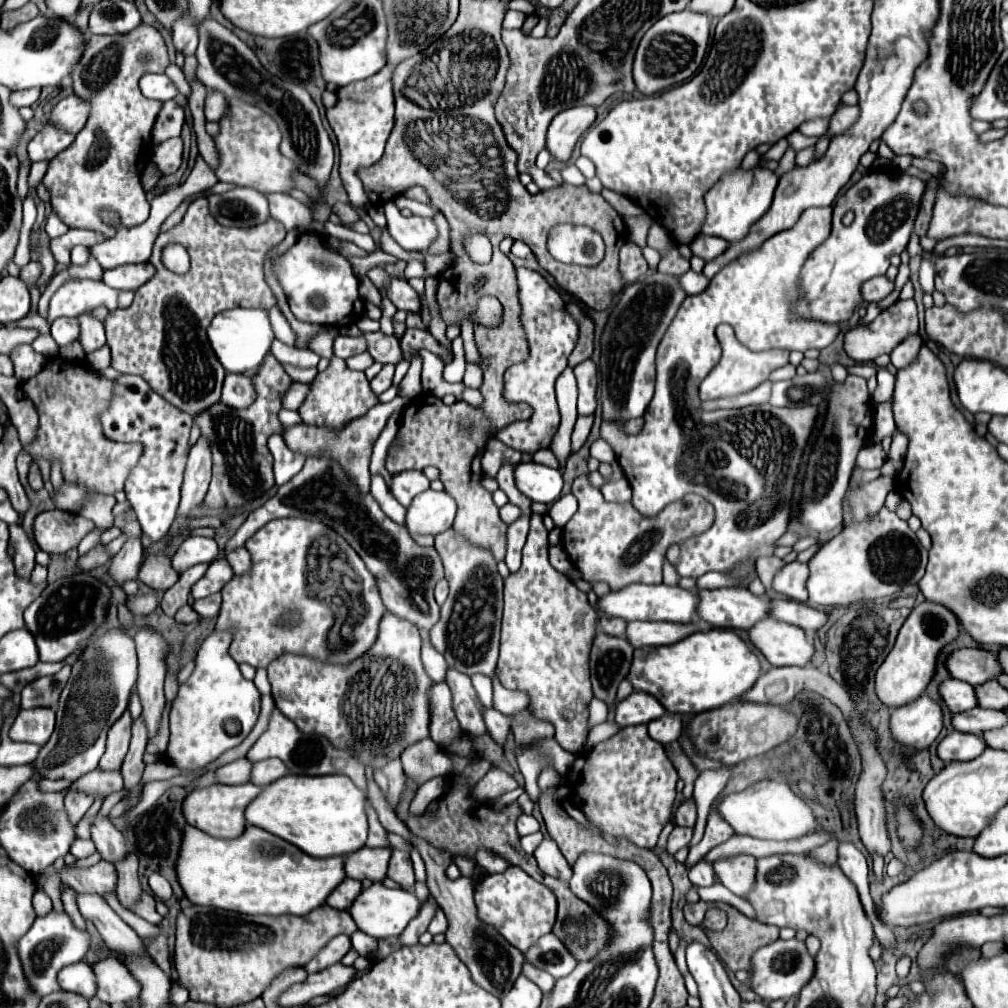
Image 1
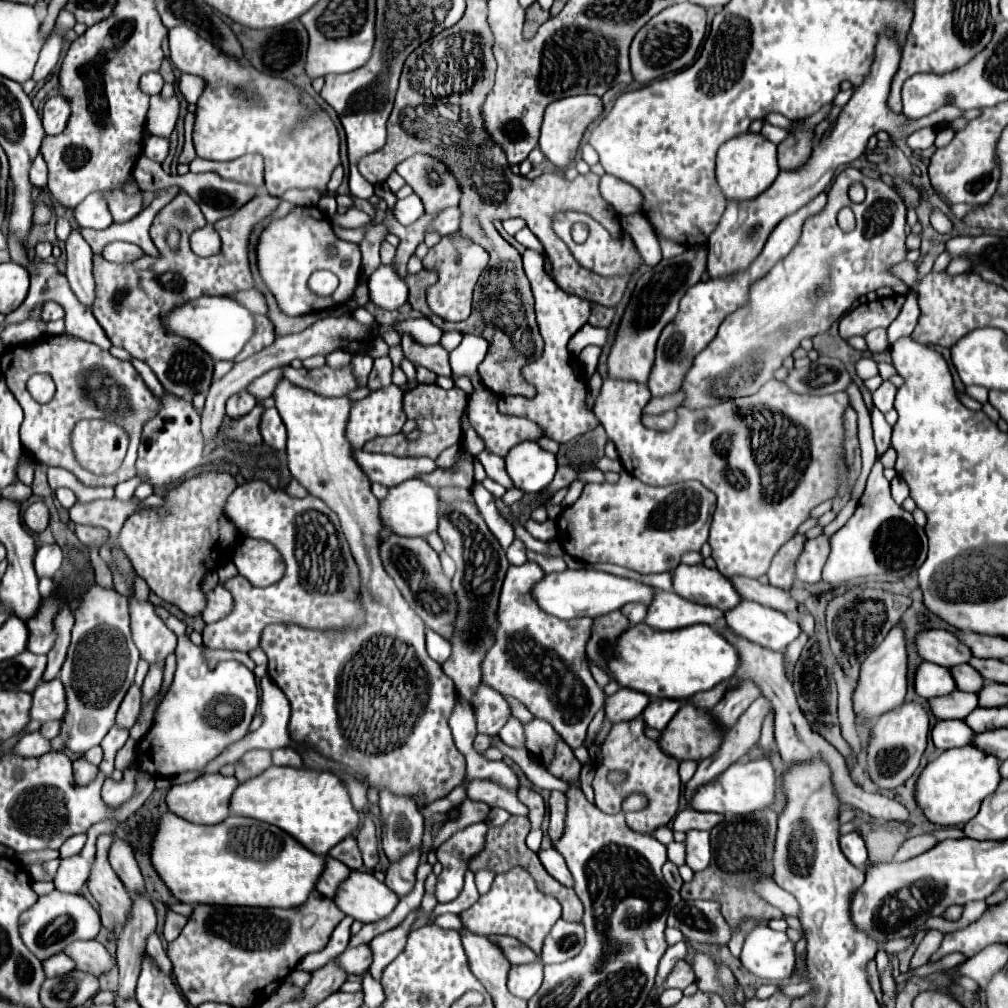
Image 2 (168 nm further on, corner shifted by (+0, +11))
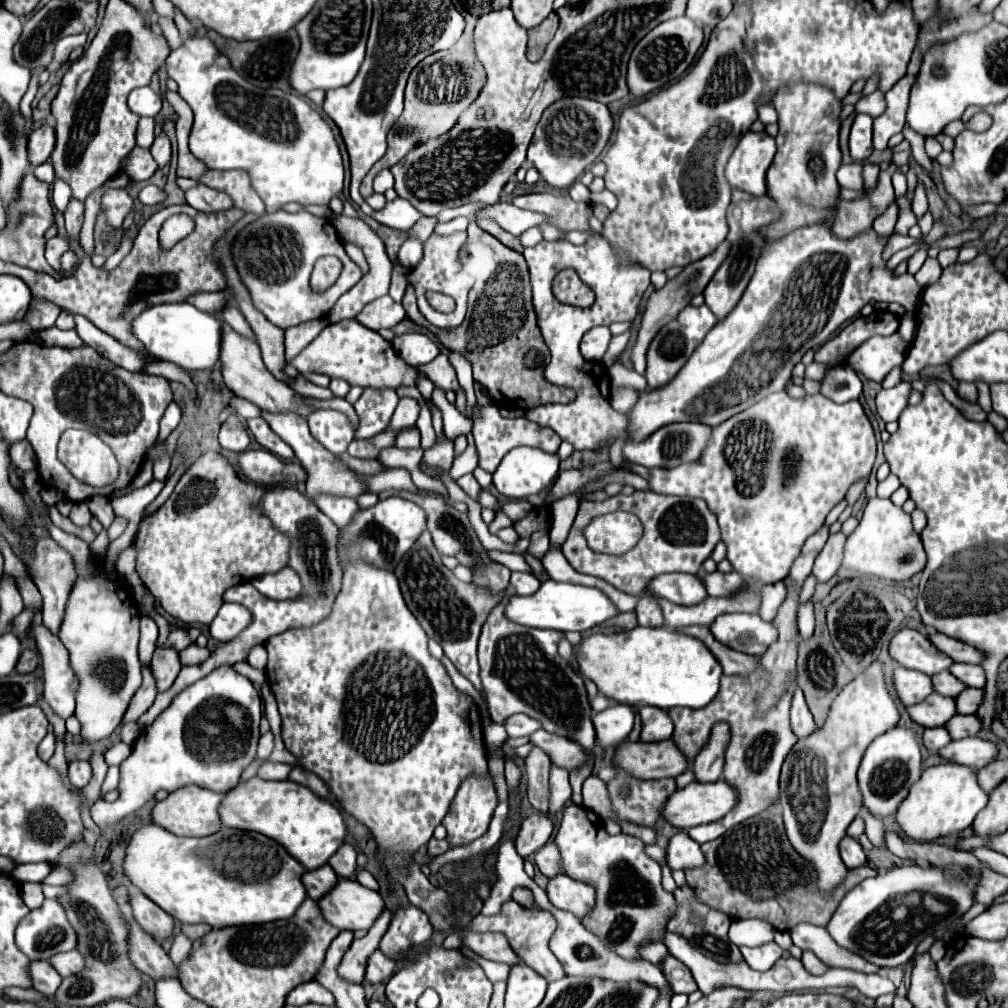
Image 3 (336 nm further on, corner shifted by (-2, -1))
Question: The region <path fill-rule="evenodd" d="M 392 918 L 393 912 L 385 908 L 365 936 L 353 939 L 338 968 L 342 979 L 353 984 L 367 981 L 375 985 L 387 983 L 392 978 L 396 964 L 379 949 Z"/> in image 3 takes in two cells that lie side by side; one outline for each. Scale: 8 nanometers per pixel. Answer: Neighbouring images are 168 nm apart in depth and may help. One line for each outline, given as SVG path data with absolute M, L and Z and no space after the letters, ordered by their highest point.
M385 908L374 925L367 930L365 936L360 939L353 939L338 968L339 976L342 979L353 984L360 984L365 981L368 959L375 950L379 949L380 941L386 934L392 918L393 912Z
M380 949L375 950L368 959L365 971L365 981L373 985L387 983L392 978L396 964L393 960L386 957Z

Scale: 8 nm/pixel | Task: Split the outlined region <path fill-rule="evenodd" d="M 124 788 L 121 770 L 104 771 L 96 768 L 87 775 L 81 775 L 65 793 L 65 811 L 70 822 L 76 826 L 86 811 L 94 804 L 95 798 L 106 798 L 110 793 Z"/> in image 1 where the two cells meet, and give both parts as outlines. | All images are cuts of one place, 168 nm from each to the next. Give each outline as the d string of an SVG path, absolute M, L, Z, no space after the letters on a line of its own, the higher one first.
M96 768L87 775L81 775L75 782L70 782L68 789L77 788L82 792L89 792L93 797L106 798L110 793L124 788L124 778L121 770L104 771Z
M77 788L67 789L65 793L65 811L67 811L68 818L74 826L94 804L94 800L95 797L89 792L82 792L82 790L77 790Z

